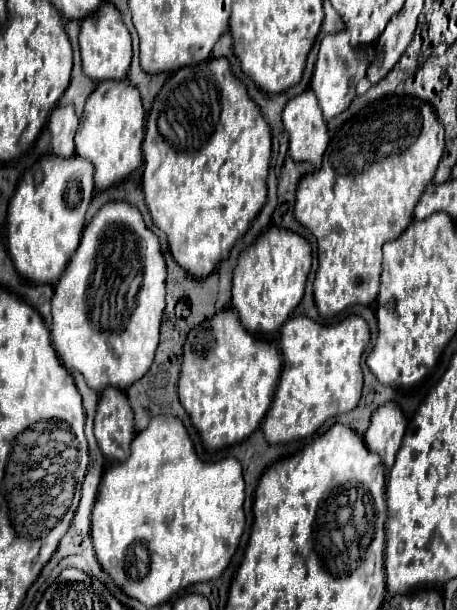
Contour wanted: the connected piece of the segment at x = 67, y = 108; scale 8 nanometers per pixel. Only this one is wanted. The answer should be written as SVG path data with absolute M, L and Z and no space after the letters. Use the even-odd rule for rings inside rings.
M58 105L50 115L50 135L52 135L52 151L62 157L74 155L74 135L78 129L78 115L74 105Z

